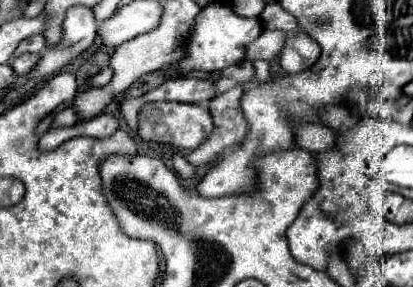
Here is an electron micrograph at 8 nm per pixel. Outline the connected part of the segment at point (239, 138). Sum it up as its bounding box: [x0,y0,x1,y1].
[186,86,248,166]

